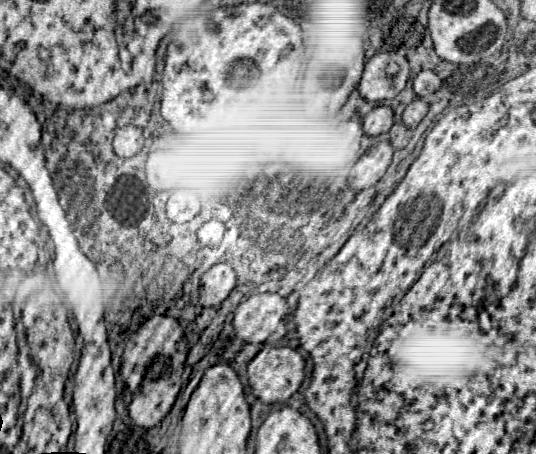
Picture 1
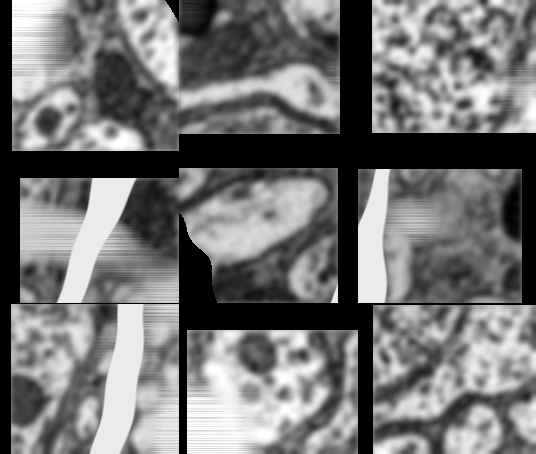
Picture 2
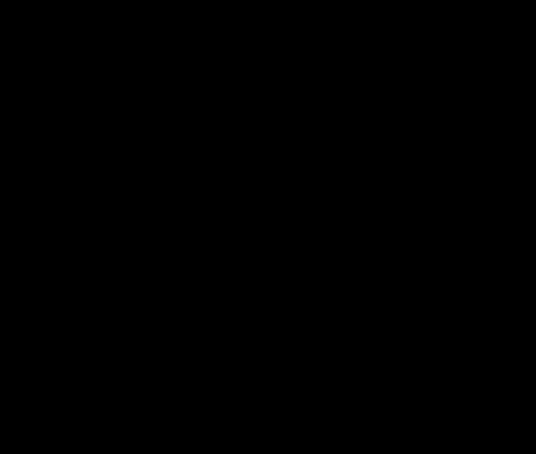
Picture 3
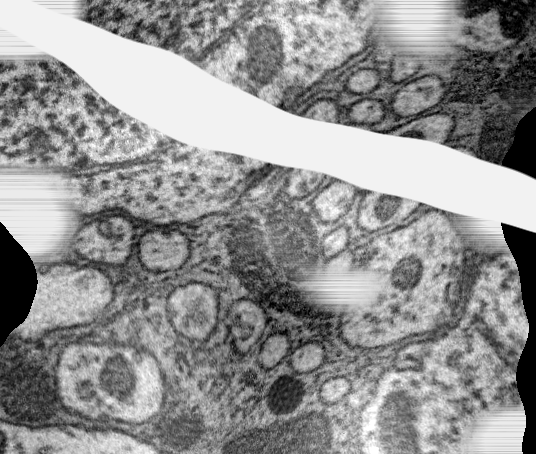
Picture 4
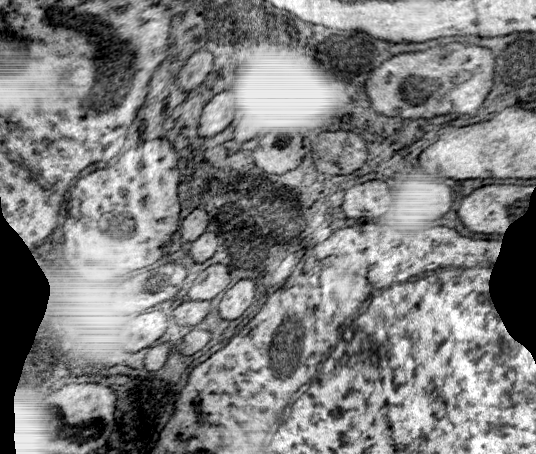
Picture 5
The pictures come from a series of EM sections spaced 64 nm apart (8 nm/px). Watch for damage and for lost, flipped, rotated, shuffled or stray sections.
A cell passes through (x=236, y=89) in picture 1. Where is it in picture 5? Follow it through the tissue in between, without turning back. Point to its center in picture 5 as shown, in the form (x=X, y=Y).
(x=125, y=215)

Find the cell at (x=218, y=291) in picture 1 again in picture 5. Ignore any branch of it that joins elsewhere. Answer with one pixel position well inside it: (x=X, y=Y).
(x=337, y=153)

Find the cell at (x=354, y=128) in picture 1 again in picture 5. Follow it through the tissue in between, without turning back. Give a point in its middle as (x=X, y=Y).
(x=214, y=279)

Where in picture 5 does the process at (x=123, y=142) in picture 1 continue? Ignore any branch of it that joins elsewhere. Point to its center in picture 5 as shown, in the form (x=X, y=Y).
(x=198, y=66)

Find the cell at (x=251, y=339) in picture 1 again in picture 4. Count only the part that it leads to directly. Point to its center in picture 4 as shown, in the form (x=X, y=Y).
(x=164, y=250)

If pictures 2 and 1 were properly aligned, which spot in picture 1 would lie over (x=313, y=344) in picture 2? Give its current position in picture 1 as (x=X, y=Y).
(x=228, y=21)

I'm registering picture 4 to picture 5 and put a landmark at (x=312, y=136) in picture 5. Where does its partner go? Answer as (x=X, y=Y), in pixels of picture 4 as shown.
(x=214, y=342)

